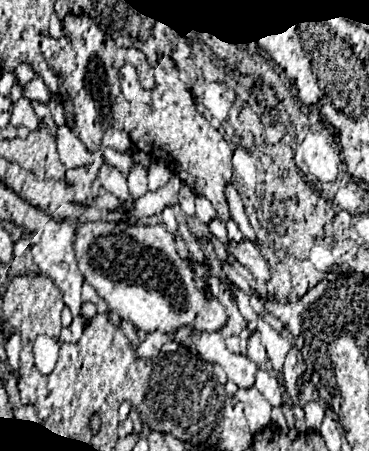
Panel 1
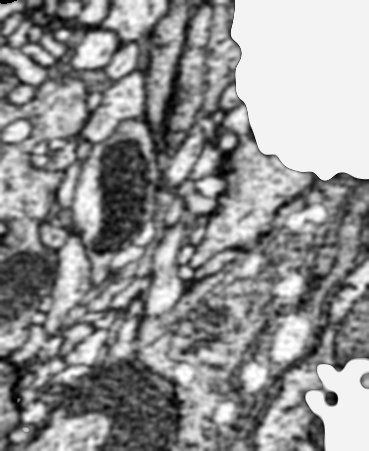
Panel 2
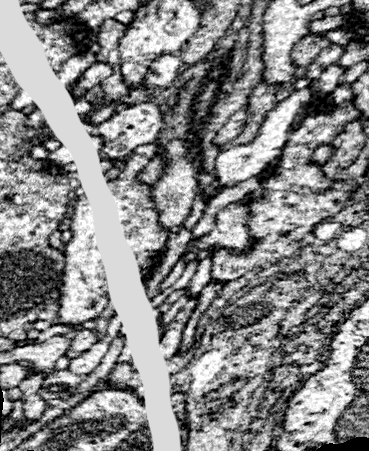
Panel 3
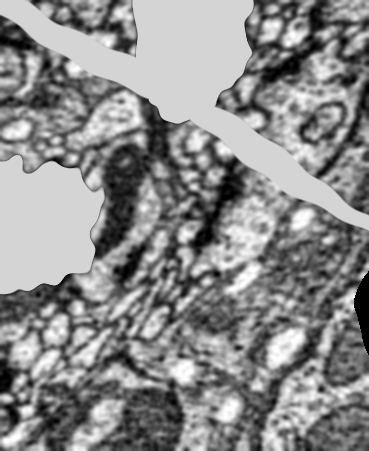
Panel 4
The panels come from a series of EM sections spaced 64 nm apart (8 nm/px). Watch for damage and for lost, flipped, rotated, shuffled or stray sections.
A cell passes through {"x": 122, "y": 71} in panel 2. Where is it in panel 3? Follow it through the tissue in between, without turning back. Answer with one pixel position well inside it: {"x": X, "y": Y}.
{"x": 166, "y": 70}

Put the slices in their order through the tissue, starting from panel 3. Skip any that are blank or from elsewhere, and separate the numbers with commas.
3, 4, 1, 2

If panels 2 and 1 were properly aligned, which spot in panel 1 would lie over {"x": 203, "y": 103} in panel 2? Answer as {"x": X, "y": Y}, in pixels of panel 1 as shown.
{"x": 62, "y": 179}

